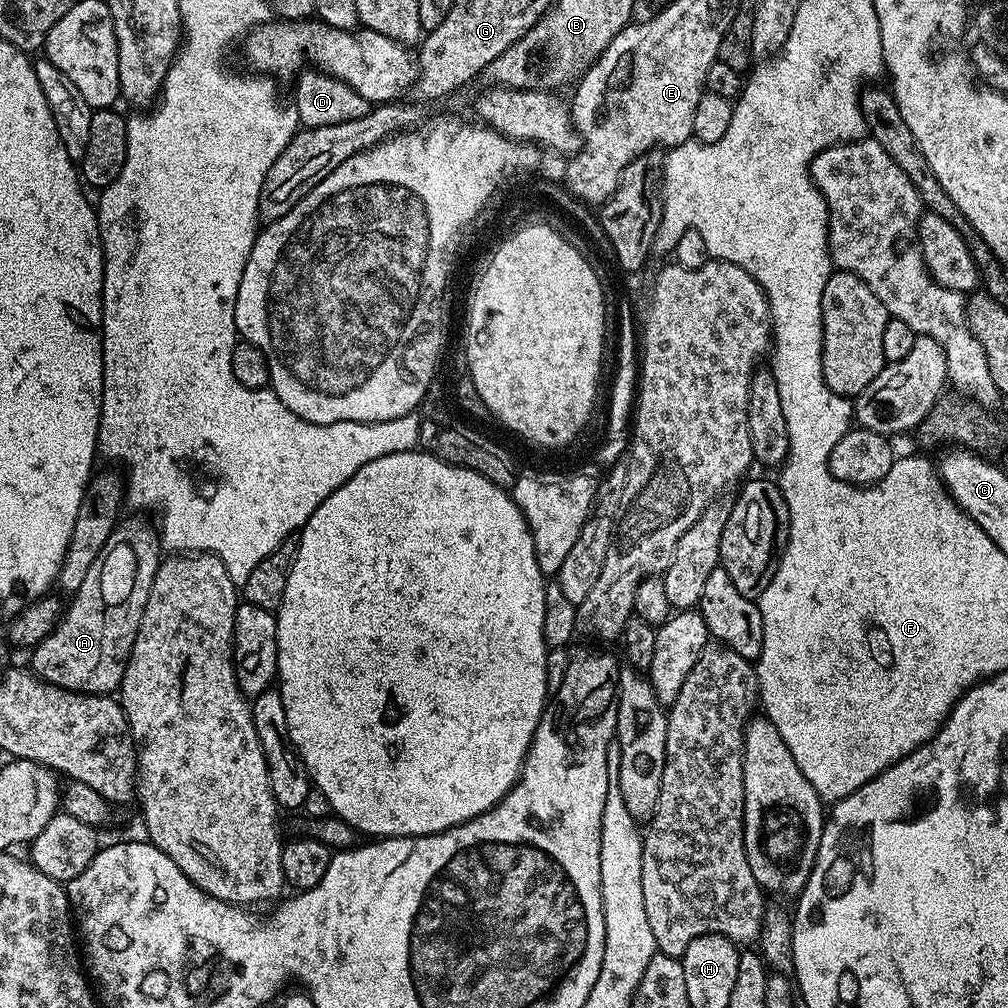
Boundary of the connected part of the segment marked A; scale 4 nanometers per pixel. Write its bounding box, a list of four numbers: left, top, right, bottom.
[31,520,162,694]

